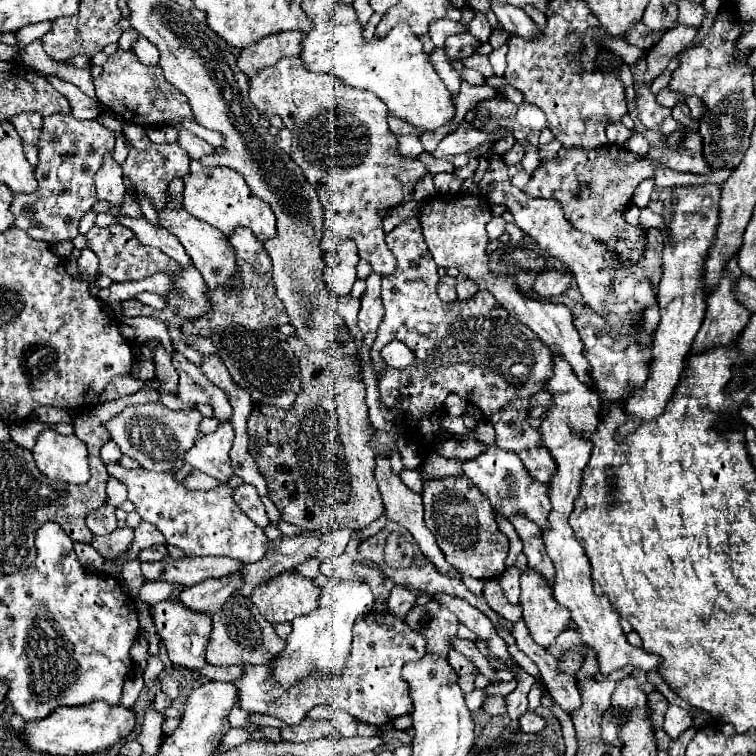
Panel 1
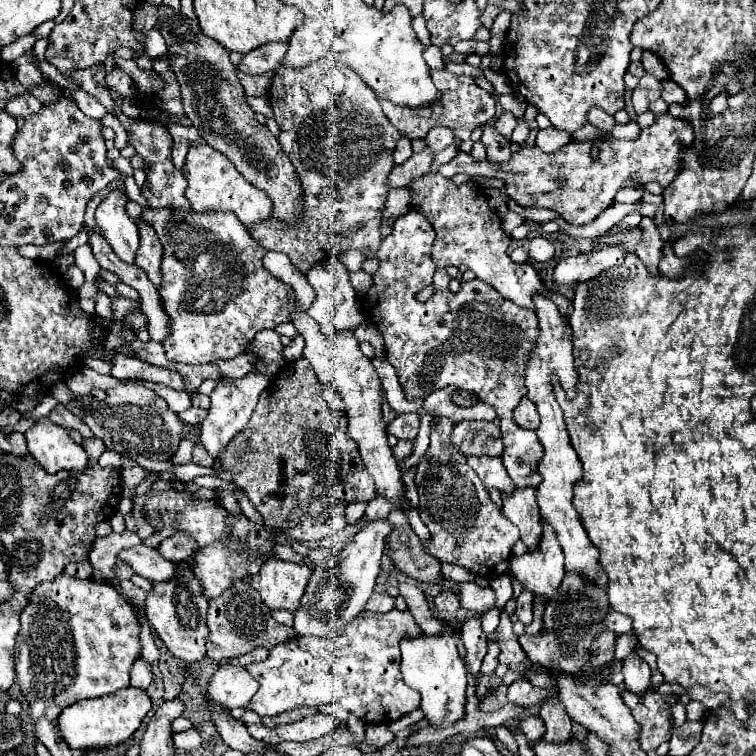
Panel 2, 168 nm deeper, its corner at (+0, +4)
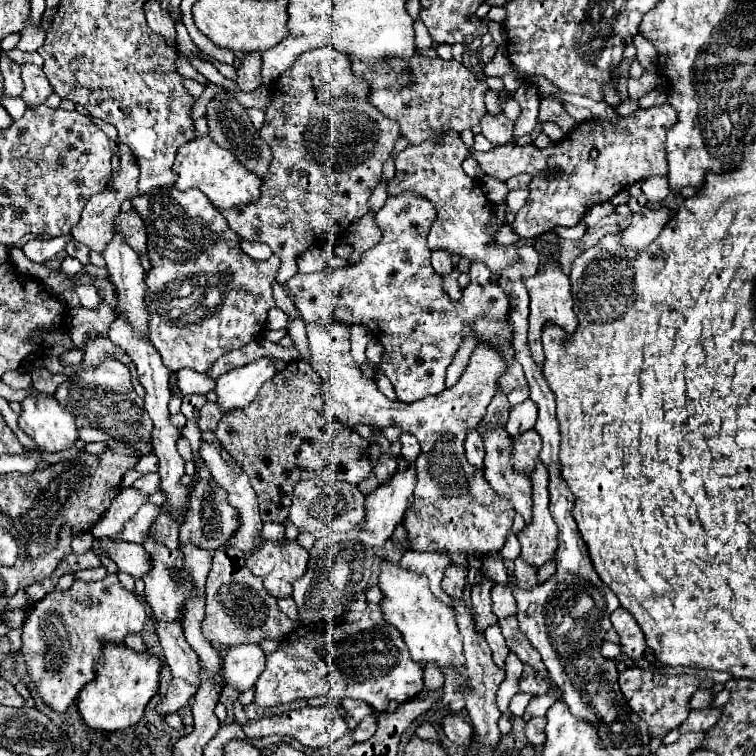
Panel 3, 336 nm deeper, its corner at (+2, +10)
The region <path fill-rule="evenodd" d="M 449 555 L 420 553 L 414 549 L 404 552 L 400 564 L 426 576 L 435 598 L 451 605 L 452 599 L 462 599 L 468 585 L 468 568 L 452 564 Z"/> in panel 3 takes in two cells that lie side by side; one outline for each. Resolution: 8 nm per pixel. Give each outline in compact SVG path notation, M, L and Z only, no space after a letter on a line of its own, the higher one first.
M412 549L404 552L404 556L402 556L399 563L404 568L409 568L409 570L426 576L435 598L438 598L438 600L447 605L451 605L452 598L446 595L441 585L444 570L452 562L450 559L449 555L442 555L441 553L420 553Z
M450 563L444 570L442 588L452 599L462 599L464 589L468 585L468 568L460 568Z

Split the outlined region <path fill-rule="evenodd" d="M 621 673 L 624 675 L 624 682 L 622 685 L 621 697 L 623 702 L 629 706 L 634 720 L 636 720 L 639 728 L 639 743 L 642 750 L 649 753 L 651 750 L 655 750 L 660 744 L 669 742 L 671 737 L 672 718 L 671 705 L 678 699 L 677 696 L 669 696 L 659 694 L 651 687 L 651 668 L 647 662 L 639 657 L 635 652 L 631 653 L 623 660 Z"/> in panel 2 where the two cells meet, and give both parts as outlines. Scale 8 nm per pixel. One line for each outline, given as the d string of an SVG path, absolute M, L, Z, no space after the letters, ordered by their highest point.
M635 652L623 660L621 673L624 675L622 689L633 694L642 694L651 687L651 668Z
M650 687L642 694L633 694L622 689L621 697L629 706L637 725L640 725L638 741L642 750L649 753L660 744L670 741L672 729L670 707L678 700L677 696L664 696Z

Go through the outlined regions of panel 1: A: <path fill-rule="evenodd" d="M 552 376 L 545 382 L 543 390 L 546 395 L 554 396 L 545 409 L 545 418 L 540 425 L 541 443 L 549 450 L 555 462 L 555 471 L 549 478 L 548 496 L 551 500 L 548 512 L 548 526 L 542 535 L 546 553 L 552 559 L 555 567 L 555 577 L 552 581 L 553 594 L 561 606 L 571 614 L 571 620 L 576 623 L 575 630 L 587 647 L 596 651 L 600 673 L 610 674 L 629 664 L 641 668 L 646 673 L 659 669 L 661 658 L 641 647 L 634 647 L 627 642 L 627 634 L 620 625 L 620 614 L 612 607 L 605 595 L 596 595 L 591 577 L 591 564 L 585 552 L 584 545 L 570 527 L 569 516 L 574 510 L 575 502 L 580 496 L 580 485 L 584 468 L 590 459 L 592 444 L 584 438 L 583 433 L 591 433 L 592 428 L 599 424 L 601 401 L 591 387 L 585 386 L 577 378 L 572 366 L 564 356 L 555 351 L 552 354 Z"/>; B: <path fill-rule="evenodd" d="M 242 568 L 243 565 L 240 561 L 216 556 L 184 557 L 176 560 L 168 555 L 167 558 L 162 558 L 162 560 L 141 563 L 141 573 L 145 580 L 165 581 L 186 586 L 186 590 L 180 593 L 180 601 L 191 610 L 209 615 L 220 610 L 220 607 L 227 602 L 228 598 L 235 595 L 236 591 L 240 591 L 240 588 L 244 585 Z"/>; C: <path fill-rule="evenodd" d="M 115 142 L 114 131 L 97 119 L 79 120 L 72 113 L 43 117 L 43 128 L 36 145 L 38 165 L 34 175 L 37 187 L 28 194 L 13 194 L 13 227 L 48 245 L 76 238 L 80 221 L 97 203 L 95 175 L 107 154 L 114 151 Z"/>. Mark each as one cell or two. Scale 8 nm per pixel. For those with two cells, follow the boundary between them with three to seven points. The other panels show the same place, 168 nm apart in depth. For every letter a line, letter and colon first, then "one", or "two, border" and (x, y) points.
A: one
B: two, border (240, 571), (234, 571), (219, 577), (206, 577), (187, 588)
C: one

